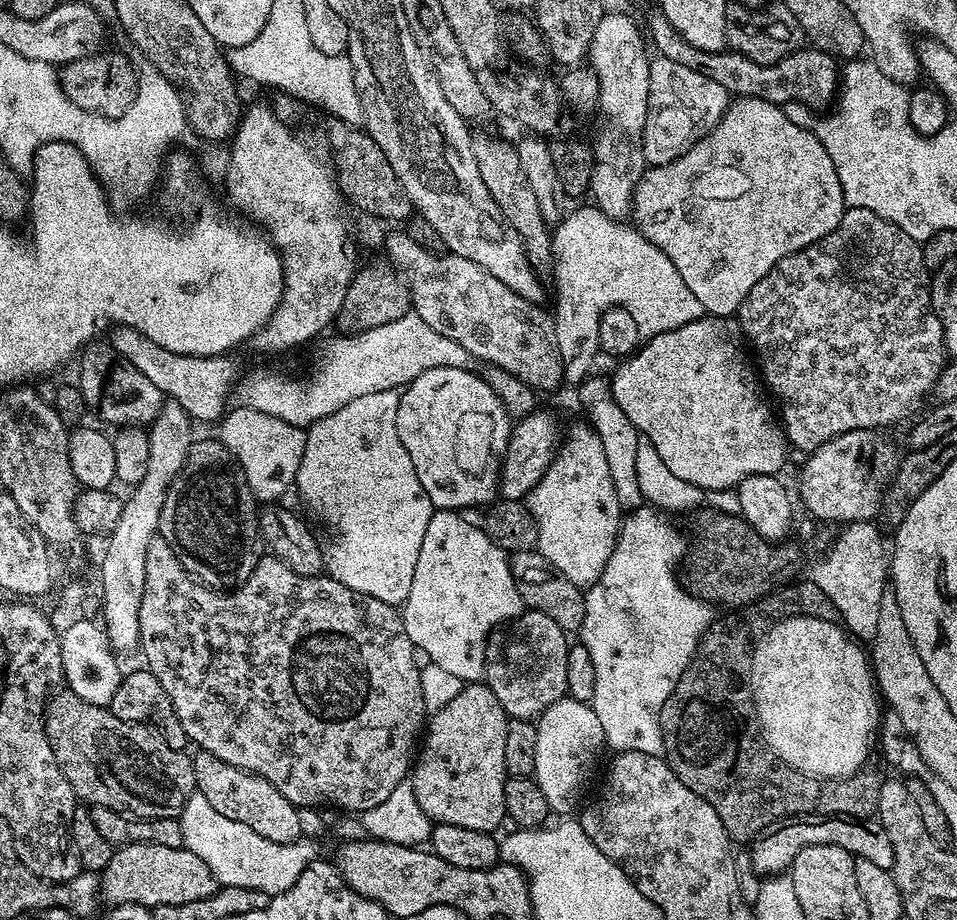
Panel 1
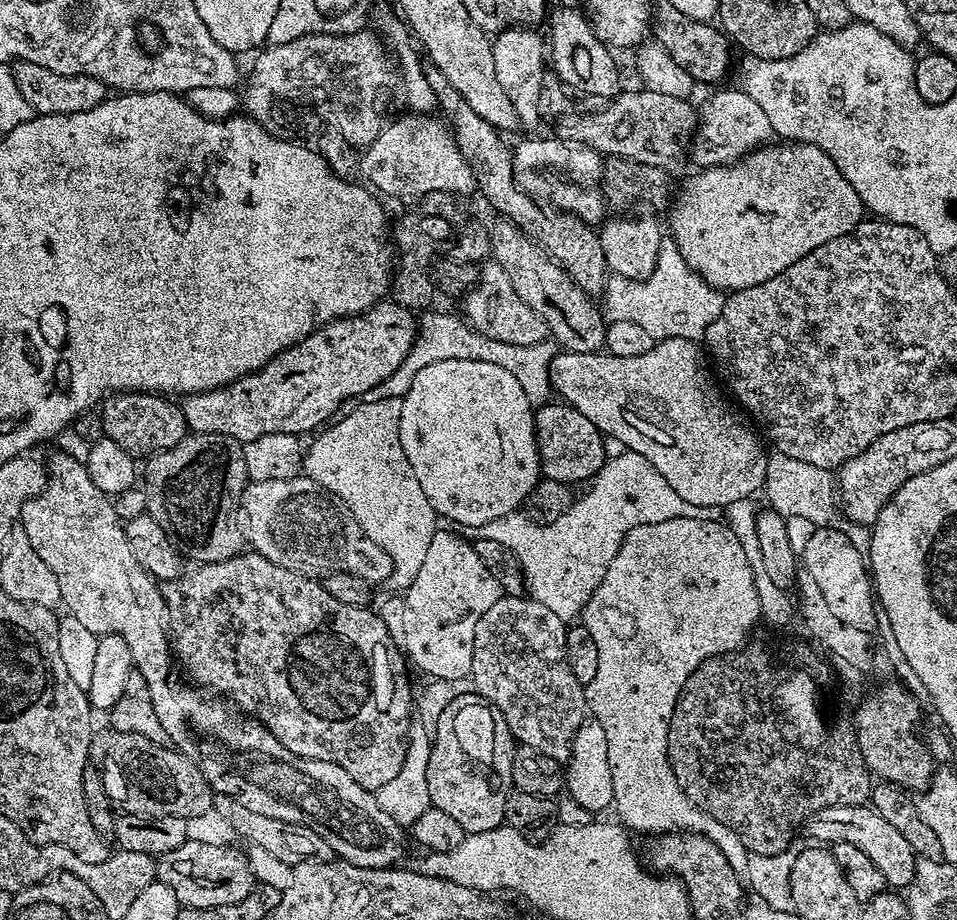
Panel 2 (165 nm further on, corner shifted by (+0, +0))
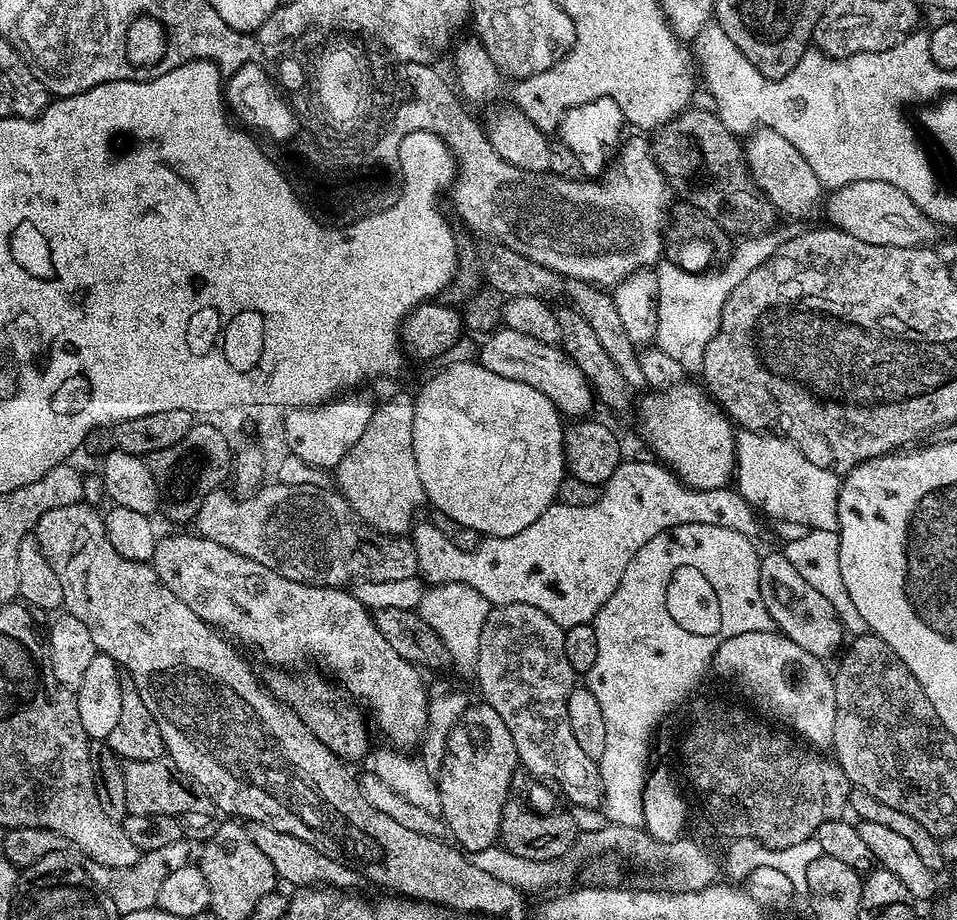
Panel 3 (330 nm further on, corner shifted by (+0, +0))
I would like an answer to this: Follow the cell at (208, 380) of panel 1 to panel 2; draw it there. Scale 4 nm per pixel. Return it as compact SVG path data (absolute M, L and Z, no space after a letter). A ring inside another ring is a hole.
M385 298L379 304L372 305L364 312L356 312L353 316L338 316L329 324L317 326L294 346L279 352L257 372L246 374L209 392L187 393L182 400L184 417L192 432L226 434L241 442L262 438L263 435L288 434L299 437L302 432L315 433L340 412L342 402L363 397L386 382L394 370L398 370L416 340L417 327L418 320L413 309L403 308L392 298Z

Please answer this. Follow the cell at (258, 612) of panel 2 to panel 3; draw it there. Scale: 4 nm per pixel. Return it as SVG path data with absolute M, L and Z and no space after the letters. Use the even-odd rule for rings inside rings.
M272 670L269 673L268 680L266 676L268 691L315 734L318 742L325 744L335 756L345 762L360 760L367 754L370 724L365 713L355 703L349 702L335 687L332 689L326 681L319 680L316 676L296 676L300 674L288 670Z

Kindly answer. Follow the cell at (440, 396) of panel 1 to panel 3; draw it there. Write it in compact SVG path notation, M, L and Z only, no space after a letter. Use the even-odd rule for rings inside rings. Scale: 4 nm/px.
M459 360L456 364L444 366L437 376L432 376L420 388L420 393L415 393L414 399L414 428L412 430L412 449L414 450L414 462L418 466L418 478L422 482L427 503L432 508L442 510L454 522L466 526L470 530L485 536L509 536L518 534L518 530L526 530L530 522L537 520L543 512L554 503L557 503L556 491L564 480L566 469L564 467L564 430L565 421L562 414L534 386L526 386L526 382L514 382L510 378L502 378L500 372L495 372L489 368L483 368L478 362L472 360Z

